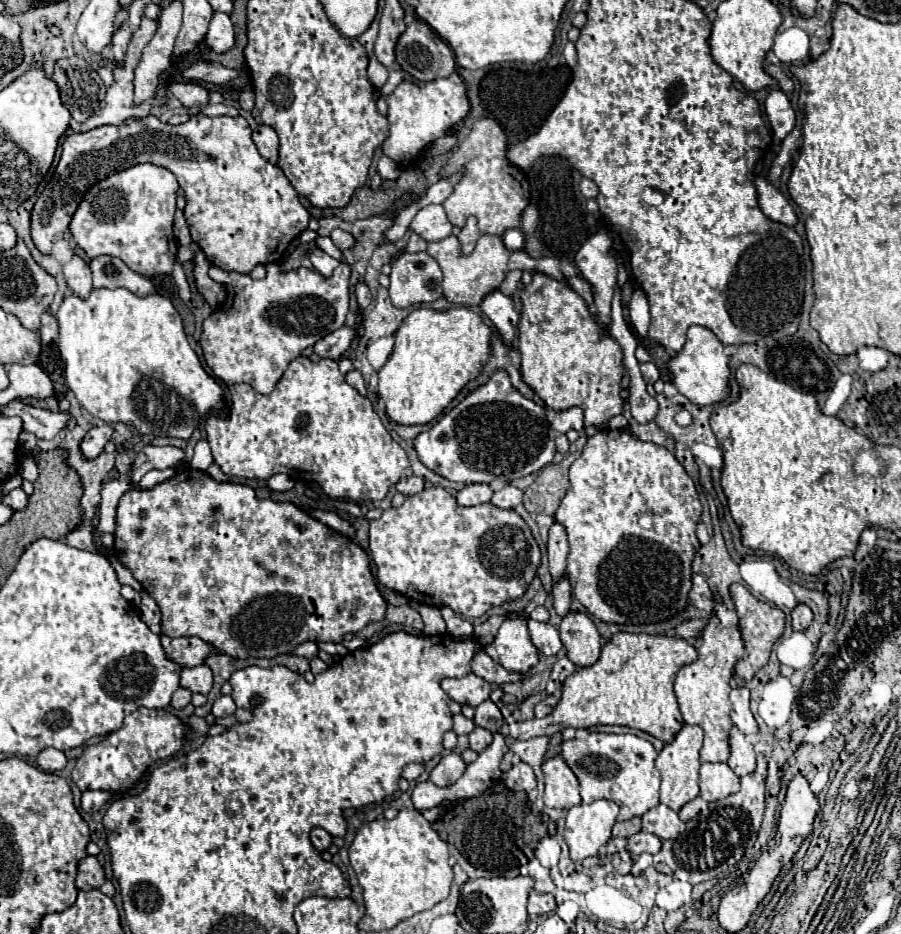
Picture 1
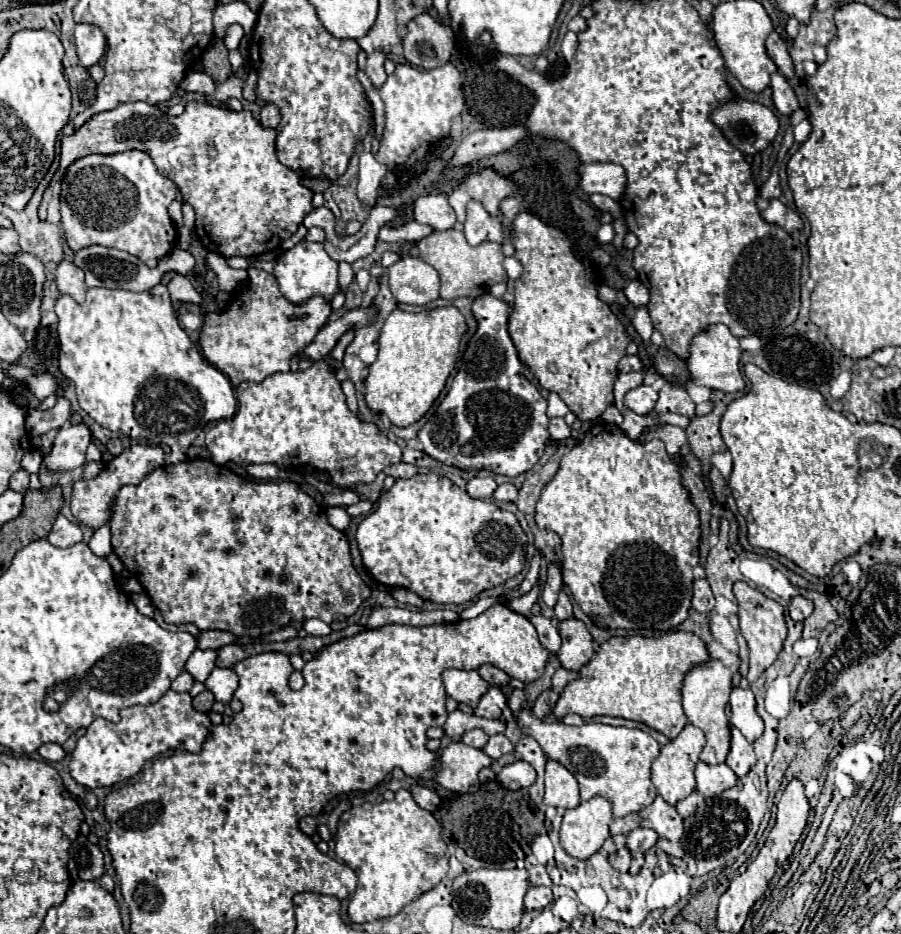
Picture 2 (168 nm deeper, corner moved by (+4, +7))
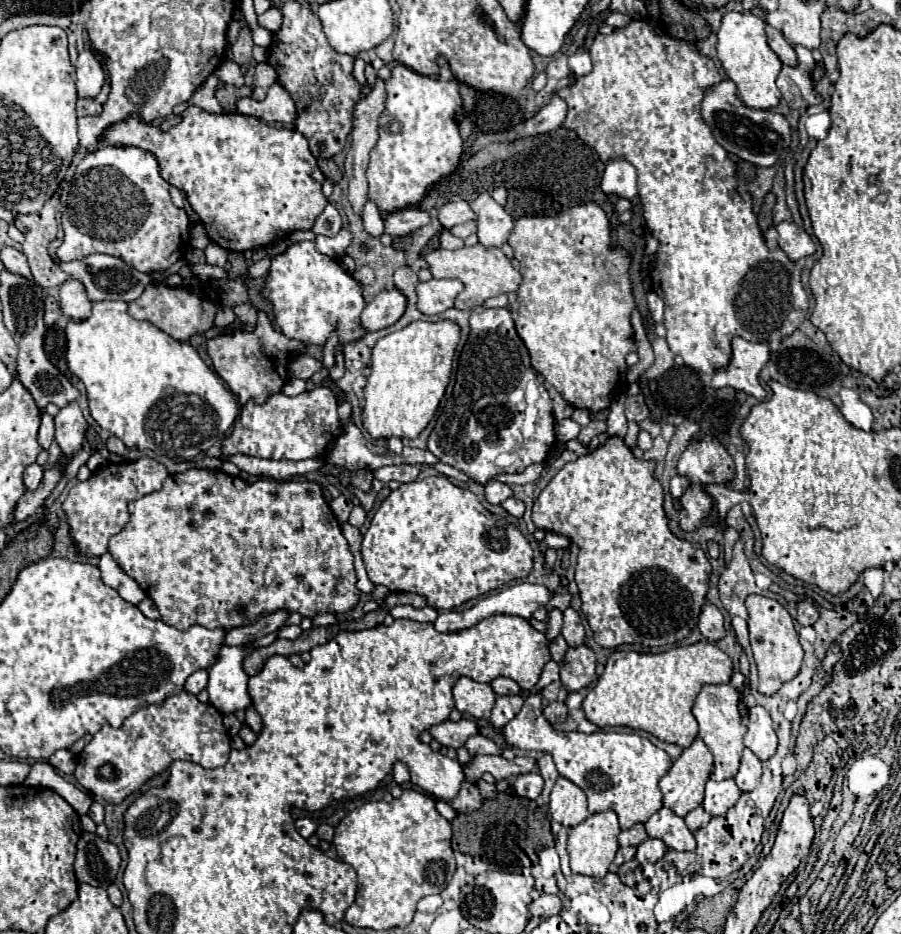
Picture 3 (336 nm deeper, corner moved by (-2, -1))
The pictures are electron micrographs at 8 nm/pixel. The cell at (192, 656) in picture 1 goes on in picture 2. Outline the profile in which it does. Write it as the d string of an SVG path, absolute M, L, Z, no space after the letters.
M220 629L202 631L198 639L198 647L200 649L220 649L224 645L230 645L232 639L234 639L234 633L228 633L228 631L220 631Z

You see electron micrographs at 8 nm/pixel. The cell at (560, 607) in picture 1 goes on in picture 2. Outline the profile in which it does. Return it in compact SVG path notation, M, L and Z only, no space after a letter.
M560 591L560 597L558 597L558 603L554 607L554 615L558 621L564 621L564 619L570 619L572 617L572 603L570 603L570 597Z

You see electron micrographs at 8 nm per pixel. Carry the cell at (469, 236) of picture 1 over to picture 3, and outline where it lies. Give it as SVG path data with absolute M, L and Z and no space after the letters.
M482 193L470 203L470 207L476 213L480 245L484 245L486 249L502 247L514 227L514 219L490 197L490 193Z

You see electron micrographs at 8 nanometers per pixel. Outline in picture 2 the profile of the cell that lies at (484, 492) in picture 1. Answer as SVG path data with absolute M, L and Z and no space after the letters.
M472 477L468 481L468 495L474 497L474 499L490 499L492 493L496 491L498 483L492 479L492 477Z

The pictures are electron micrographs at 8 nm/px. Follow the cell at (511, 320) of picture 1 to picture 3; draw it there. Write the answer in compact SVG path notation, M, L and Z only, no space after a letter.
M484 309L470 317L470 337L460 353L452 399L446 401L428 439L428 451L442 463L466 473L472 481L486 485L498 473L524 473L526 467L542 463L556 442L555 418L548 391L530 365L528 351L518 337L508 309Z

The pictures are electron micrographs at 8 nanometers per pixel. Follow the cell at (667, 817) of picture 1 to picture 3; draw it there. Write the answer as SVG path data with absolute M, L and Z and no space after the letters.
M662 807L660 811L656 811L644 825L646 825L648 837L662 839L668 849L674 849L674 851L694 851L696 849L692 831L686 827L684 819L678 817L668 807Z

